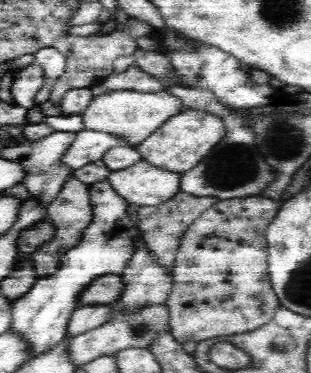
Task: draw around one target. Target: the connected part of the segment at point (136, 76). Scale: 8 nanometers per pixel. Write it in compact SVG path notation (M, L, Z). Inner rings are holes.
M134 61L121 74L112 73L108 76L108 79L104 80L104 83L95 84L90 88L92 93L97 96L108 93L109 91L118 91L119 89L154 93L164 89L163 85L164 83L160 82L157 78L141 70L137 66L136 61Z

